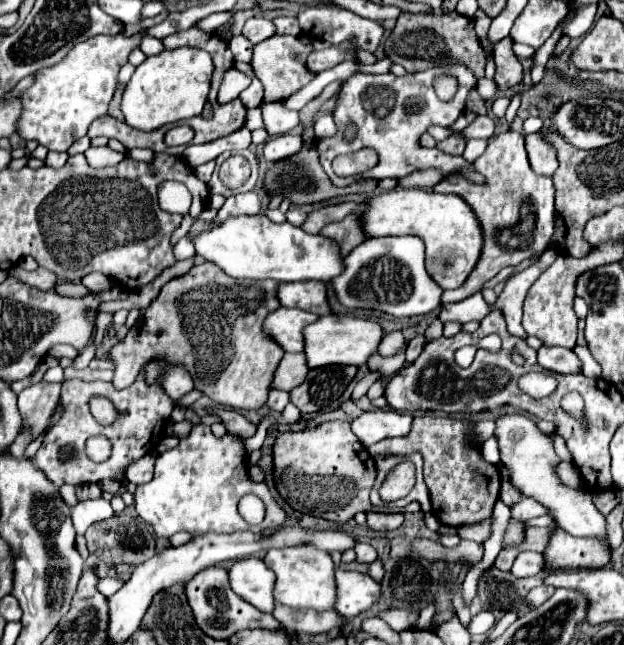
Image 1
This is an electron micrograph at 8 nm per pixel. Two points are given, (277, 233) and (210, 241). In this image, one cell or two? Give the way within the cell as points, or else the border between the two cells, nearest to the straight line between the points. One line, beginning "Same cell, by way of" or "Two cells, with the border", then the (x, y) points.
Same cell, by way of (272, 235)

